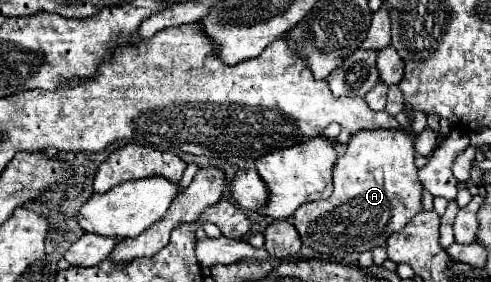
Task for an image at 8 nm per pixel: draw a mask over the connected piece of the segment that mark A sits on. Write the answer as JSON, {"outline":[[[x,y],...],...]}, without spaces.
{"outline":[[[361,130],[351,136],[345,154],[341,154],[333,166],[333,194],[327,200],[299,206],[291,216],[303,246],[313,248],[321,256],[339,258],[341,254],[361,254],[365,250],[385,246],[389,234],[403,230],[403,226],[423,210],[423,186],[417,180],[413,140],[413,134],[403,130]]]}

